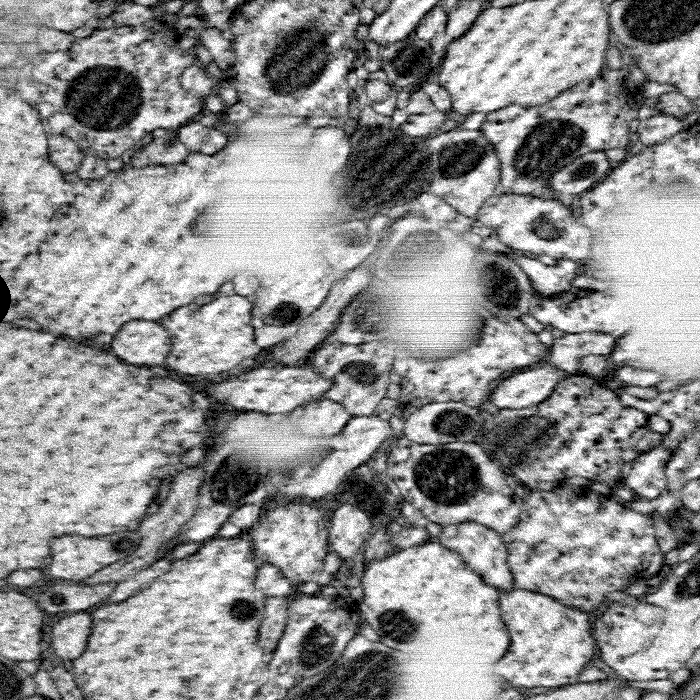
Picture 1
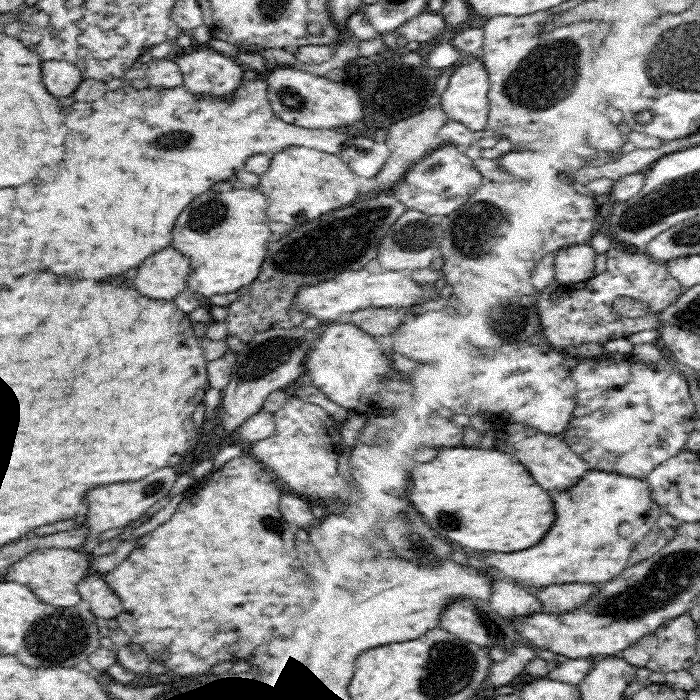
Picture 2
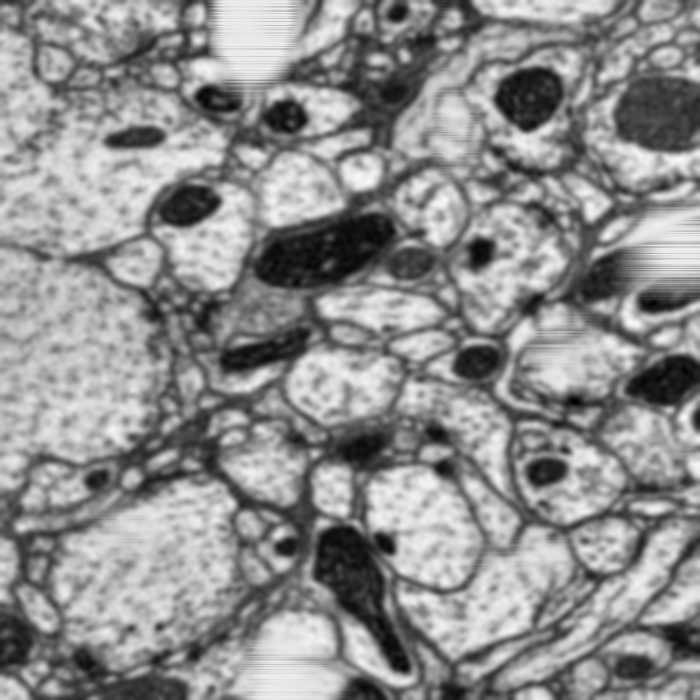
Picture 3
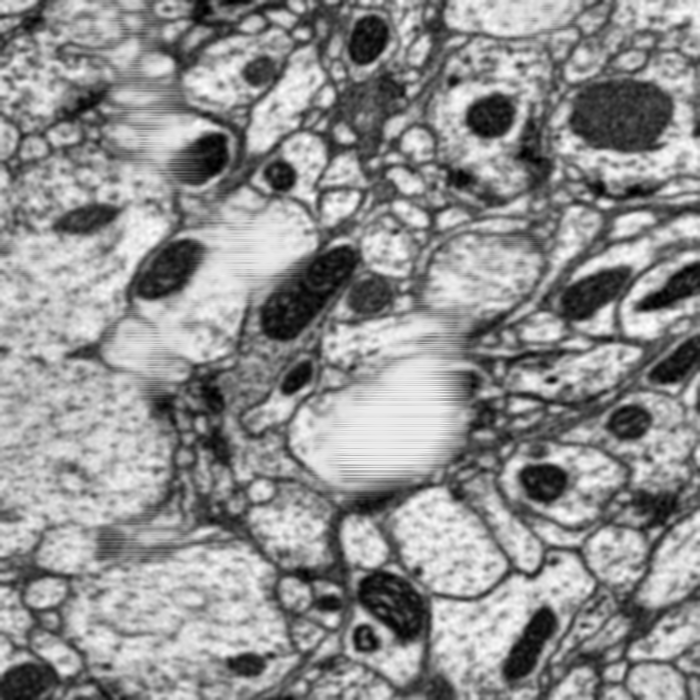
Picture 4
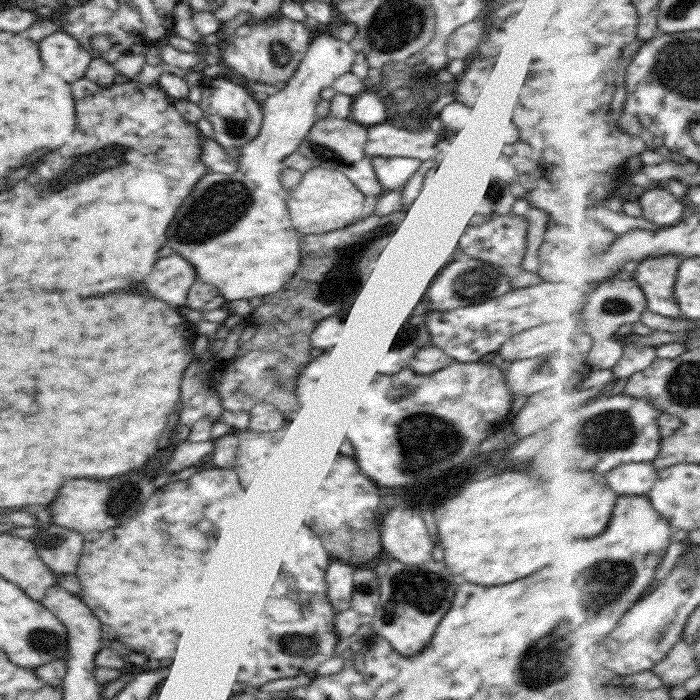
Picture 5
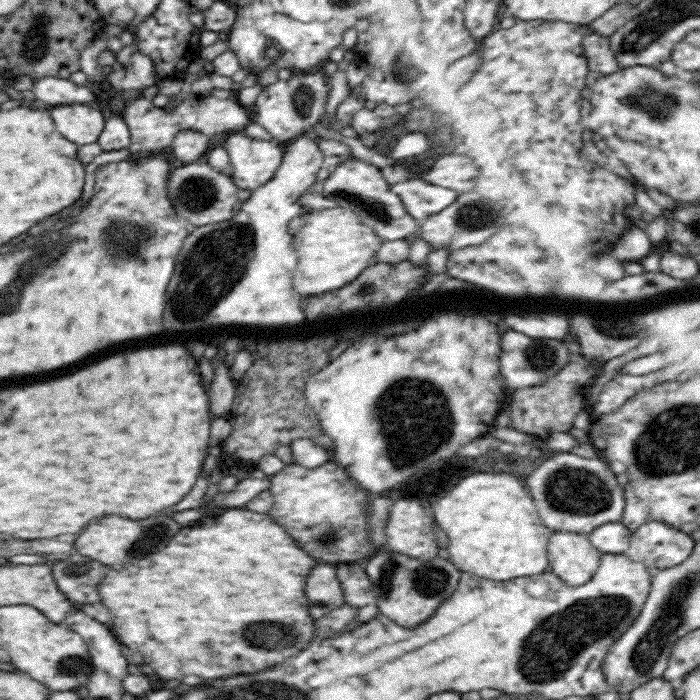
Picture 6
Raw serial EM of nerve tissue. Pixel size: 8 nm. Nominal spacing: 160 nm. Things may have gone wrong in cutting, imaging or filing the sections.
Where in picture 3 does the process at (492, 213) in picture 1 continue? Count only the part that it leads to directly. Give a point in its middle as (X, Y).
(596, 204)

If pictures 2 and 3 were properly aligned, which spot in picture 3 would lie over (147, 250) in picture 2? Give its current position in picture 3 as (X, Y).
(124, 233)

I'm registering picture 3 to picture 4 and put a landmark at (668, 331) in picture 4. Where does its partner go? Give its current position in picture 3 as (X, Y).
(659, 338)

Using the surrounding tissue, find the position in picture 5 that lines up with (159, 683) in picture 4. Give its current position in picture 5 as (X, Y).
(167, 629)

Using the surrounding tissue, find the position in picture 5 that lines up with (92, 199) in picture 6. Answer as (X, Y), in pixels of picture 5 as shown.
(77, 136)

